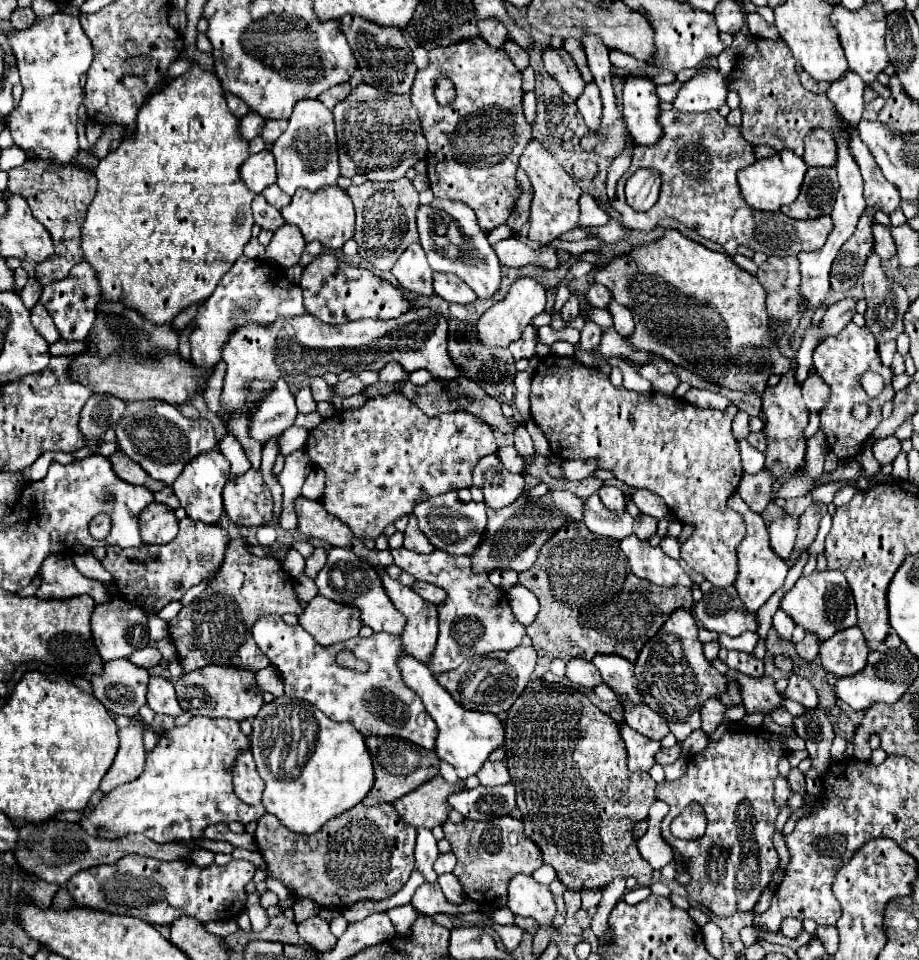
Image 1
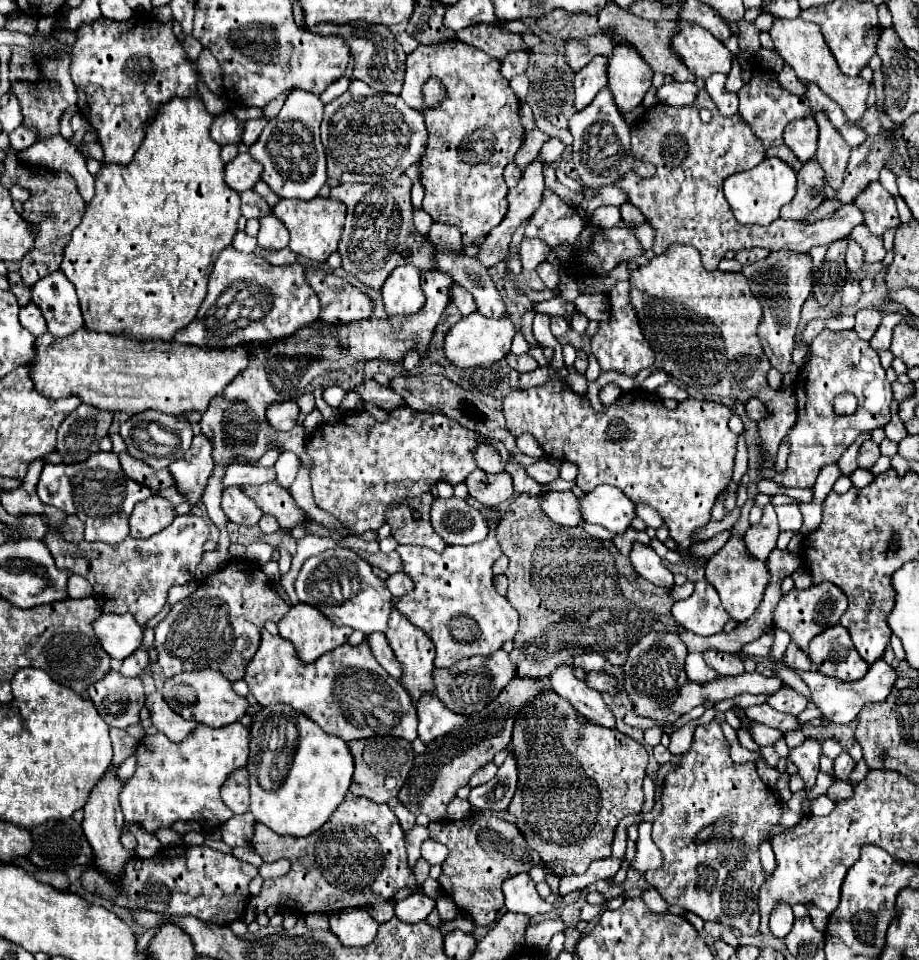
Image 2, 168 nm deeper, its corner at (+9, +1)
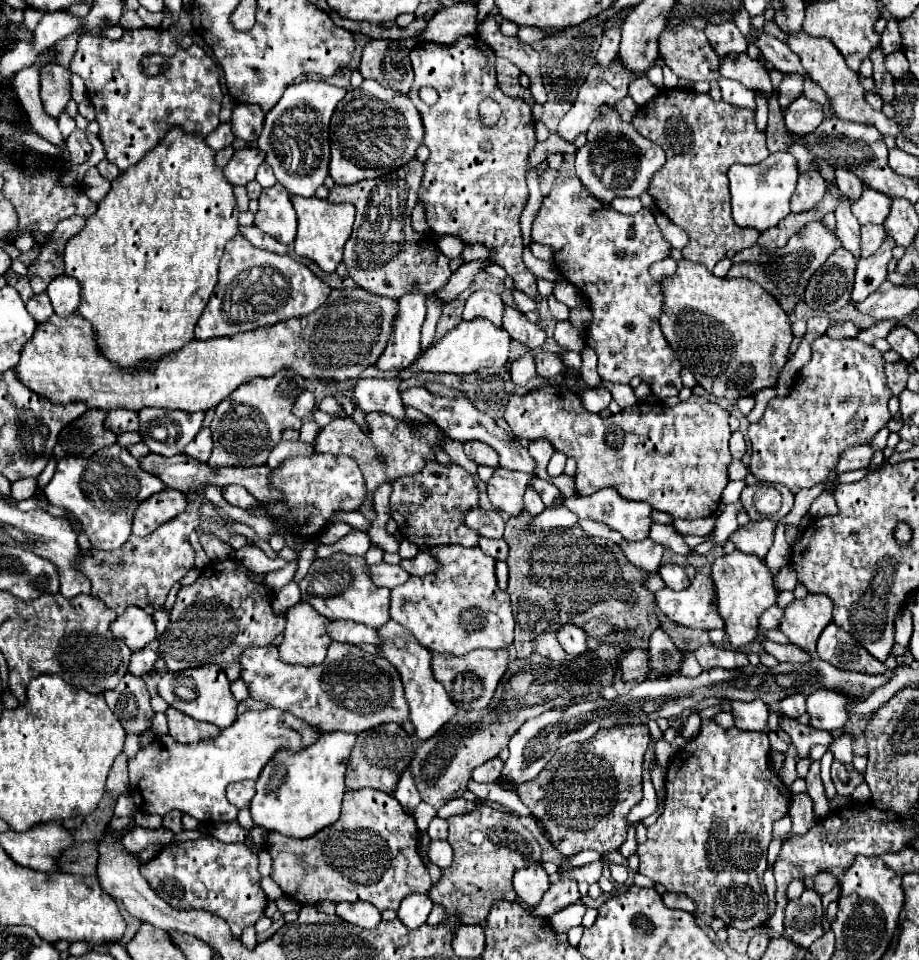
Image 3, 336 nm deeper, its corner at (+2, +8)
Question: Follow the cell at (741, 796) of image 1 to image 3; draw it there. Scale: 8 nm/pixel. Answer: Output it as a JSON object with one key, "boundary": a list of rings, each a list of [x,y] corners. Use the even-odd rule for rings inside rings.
{"boundary":[[[704,718],[698,736],[676,752],[666,772],[666,806],[662,816],[648,828],[648,840],[638,846],[638,872],[662,884],[668,892],[690,896],[702,914],[724,920],[738,930],[758,928],[768,918],[768,894],[762,882],[766,850],[772,840],[774,820],[788,814],[790,790],[780,788],[768,764],[770,744],[766,734],[740,728],[722,728],[714,718]]]}

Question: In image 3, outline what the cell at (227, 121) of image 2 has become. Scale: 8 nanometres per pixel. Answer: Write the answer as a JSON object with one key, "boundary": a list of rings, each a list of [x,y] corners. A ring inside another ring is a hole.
{"boundary":[[[222,122],[214,132],[210,132],[206,136],[206,144],[214,150],[222,150],[224,146],[230,146],[234,142],[234,134],[232,134],[232,124],[230,122]]]}

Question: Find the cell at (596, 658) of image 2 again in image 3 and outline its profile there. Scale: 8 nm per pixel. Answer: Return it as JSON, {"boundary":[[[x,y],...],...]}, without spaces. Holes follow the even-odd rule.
{"boundary":[[[566,626],[558,634],[558,642],[570,656],[584,656],[588,652],[588,640],[584,636],[584,630],[578,626]]]}

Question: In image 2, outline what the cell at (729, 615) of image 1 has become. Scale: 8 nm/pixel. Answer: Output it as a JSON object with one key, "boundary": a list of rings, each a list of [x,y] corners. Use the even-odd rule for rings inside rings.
{"boundary":[[[705,579],[695,583],[695,591],[689,599],[677,601],[671,607],[671,615],[687,631],[705,637],[721,633],[723,625],[729,621],[729,615],[721,607],[717,591]]]}

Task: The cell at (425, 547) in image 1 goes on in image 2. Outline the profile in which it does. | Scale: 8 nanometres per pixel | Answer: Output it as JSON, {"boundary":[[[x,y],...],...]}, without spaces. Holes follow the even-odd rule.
{"boundary":[[[427,493],[427,495],[419,495],[415,499],[403,499],[399,503],[393,503],[393,507],[387,509],[385,523],[391,525],[391,535],[399,545],[423,545],[423,547],[429,547],[433,551],[443,551],[445,543],[439,535],[435,535],[435,531],[431,527],[429,511],[431,511],[433,499],[435,499],[433,493]]]}

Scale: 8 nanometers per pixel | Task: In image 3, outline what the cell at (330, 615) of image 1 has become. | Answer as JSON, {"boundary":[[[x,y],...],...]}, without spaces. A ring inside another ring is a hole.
{"boundary":[[[298,602],[296,606],[292,606],[286,612],[286,628],[284,628],[284,642],[278,646],[280,650],[280,658],[288,664],[302,664],[302,666],[314,666],[314,664],[322,664],[326,650],[332,642],[332,638],[328,636],[326,628],[328,628],[330,620],[326,620],[322,614],[318,614],[310,604],[306,602]]]}

